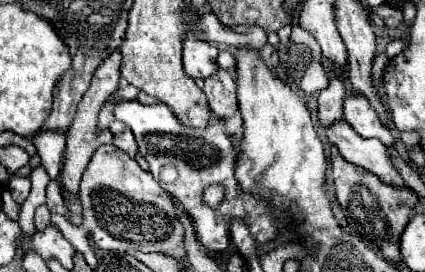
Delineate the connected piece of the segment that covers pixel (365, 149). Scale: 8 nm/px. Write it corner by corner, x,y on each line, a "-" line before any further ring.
336,119
326,127
326,137
332,145
338,147
340,155
358,167
368,169
370,173
382,177
382,181
392,185
404,185
402,177
396,173
388,161
386,147
378,139
360,137
344,119

